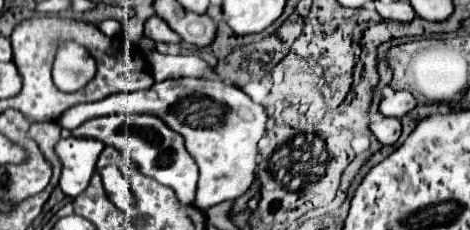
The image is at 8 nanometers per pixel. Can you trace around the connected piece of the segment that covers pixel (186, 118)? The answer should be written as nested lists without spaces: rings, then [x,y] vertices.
[[[167,79],[155,83],[147,91],[135,93],[115,93],[97,103],[85,103],[67,109],[59,117],[59,125],[65,129],[75,129],[93,117],[105,117],[113,113],[151,113],[163,119],[173,131],[185,137],[187,151],[199,165],[199,183],[195,205],[207,209],[227,199],[237,199],[247,193],[255,181],[257,173],[257,143],[265,135],[267,115],[261,105],[251,103],[251,97],[237,87],[229,87],[219,79]]]

